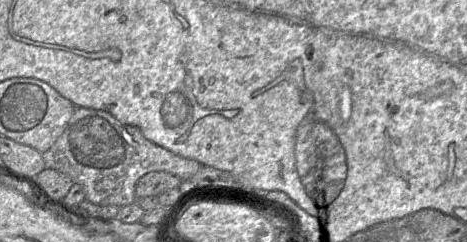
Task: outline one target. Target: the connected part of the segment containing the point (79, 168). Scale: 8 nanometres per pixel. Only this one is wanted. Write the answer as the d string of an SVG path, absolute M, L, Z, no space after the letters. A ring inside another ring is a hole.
M84 107L74 109L64 132L42 156L45 168L69 176L82 186L86 199L99 206L122 207L134 202L137 181L150 171L165 171L184 182L202 166L154 144L137 127L120 123L108 112Z

